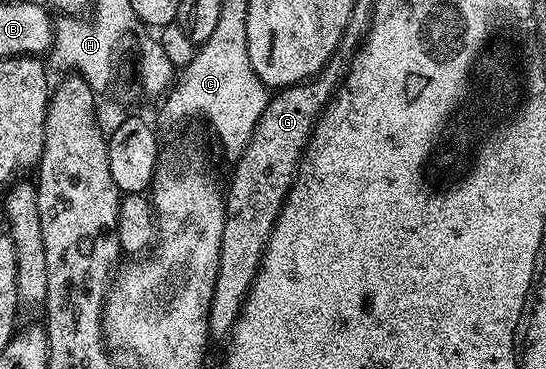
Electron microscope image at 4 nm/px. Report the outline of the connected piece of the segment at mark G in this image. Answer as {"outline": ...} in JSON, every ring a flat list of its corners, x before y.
{"outline":[[329,62,318,75,303,84,279,89,269,99,266,110,262,110,262,118,258,118,258,126,254,126,251,142,235,157,236,169,232,172,228,188,226,184,222,250,208,315,208,331,213,337,227,337,240,317,244,298,254,282,264,257,264,248,280,216,284,197,296,181,296,170,304,156,304,147,312,137,316,121,341,83,342,72,335,68,335,63]]}

